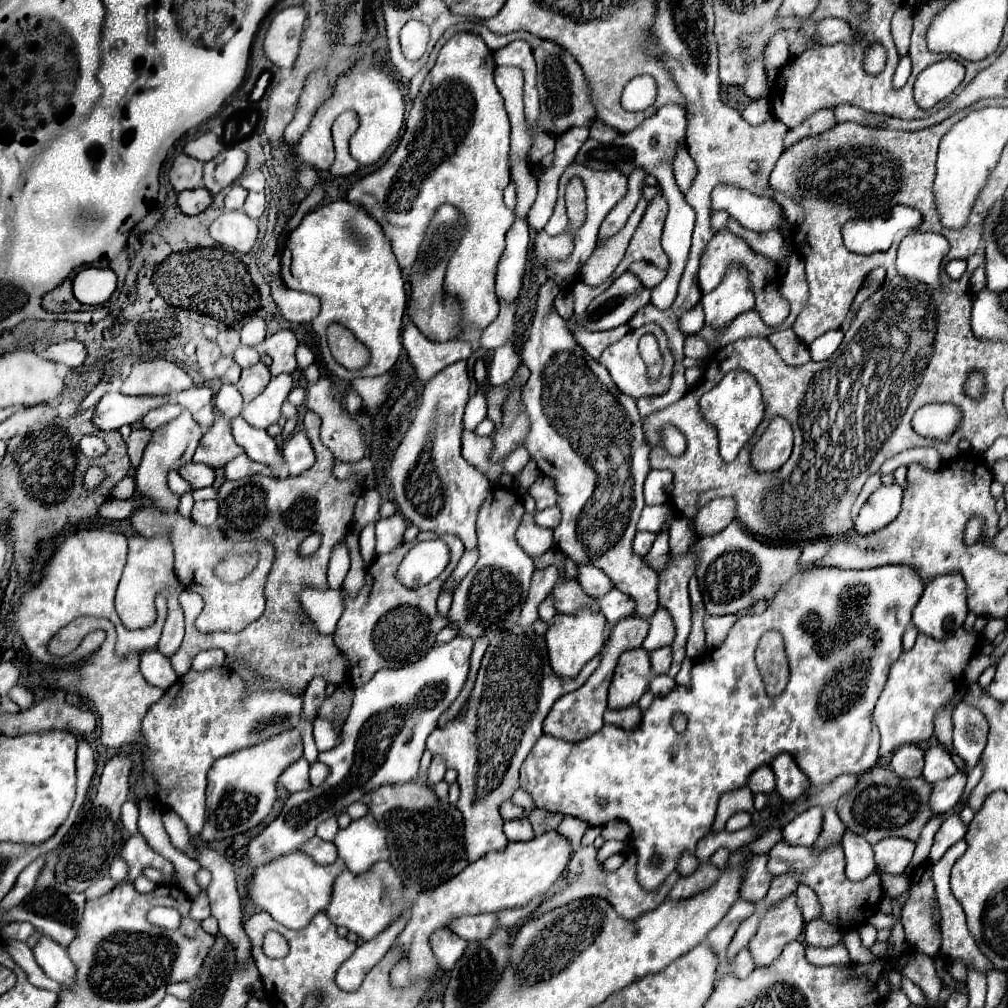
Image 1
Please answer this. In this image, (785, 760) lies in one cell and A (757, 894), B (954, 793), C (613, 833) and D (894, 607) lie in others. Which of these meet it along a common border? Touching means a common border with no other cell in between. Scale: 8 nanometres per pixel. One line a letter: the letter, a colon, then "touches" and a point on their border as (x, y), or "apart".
A: apart
B: apart
C: apart
D: touches (796, 765)

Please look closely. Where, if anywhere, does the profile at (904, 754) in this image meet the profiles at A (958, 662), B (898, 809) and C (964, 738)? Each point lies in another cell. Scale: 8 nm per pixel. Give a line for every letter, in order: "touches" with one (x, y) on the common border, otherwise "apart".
A: touches (900, 746)
B: touches (901, 776)
C: apart

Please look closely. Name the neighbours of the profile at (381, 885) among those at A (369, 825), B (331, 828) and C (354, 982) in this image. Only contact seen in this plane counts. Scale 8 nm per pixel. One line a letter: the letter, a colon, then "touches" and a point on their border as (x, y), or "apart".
A: touches (367, 871)
B: apart
C: touches (386, 928)

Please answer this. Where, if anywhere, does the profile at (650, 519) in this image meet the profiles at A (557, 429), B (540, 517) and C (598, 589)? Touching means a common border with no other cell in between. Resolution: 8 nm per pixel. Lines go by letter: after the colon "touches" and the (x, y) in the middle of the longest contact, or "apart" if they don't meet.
A: touches (639, 518)
B: apart
C: apart

